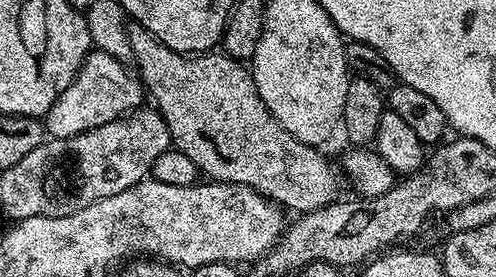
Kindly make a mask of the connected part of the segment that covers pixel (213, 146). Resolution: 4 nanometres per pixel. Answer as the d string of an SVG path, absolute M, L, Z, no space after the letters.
M134 21L127 24L127 36L129 49L133 49L134 66L139 66L138 78L146 94L155 98L154 106L167 123L174 150L185 153L185 157L189 157L189 161L193 161L193 165L197 165L208 180L253 187L266 195L272 203L288 212L295 211L294 213L321 209L340 198L340 168L336 164L334 167L322 155L323 151L318 146L302 143L276 121L265 101L261 99L250 70L235 60L238 58L227 53L187 54L174 51L169 49L169 45L153 37L149 29Z

